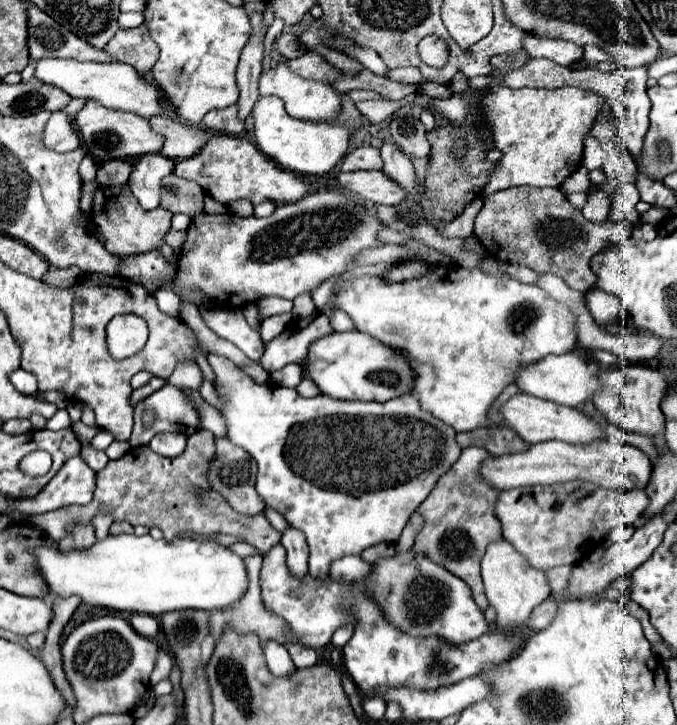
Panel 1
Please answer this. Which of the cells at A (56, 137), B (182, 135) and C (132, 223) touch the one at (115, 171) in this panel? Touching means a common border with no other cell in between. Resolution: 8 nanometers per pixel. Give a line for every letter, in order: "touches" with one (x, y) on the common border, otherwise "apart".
A: apart
B: apart
C: touches (112, 185)

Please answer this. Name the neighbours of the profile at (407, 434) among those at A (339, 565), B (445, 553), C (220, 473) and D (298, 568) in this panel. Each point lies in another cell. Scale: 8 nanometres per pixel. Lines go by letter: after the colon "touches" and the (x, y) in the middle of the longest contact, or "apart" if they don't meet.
A: touches (337, 559)
B: touches (436, 482)
C: touches (257, 467)
D: touches (306, 543)

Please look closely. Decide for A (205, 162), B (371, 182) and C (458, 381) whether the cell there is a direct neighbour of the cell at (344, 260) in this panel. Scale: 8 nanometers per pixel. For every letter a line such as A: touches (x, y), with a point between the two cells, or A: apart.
A: touches (292, 202)
B: touches (348, 192)
C: touches (327, 279)

